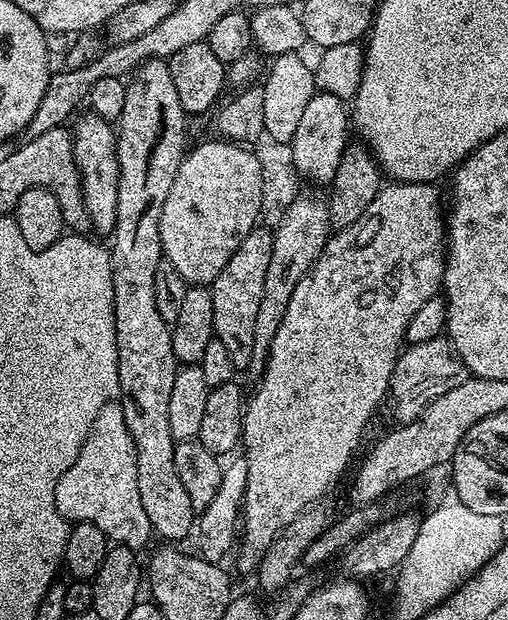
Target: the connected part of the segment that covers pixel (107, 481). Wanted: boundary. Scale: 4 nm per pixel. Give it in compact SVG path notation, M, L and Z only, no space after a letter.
M119 400L107 401L102 411L94 415L74 463L56 480L54 503L65 521L98 527L113 546L141 551L148 540L153 540L150 519L142 511L136 490L136 447L128 439L124 408Z

